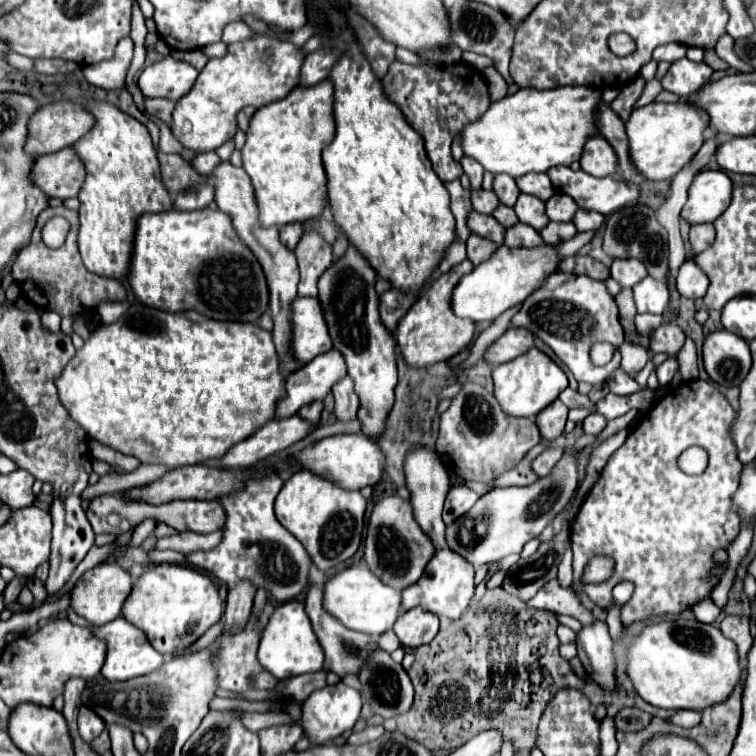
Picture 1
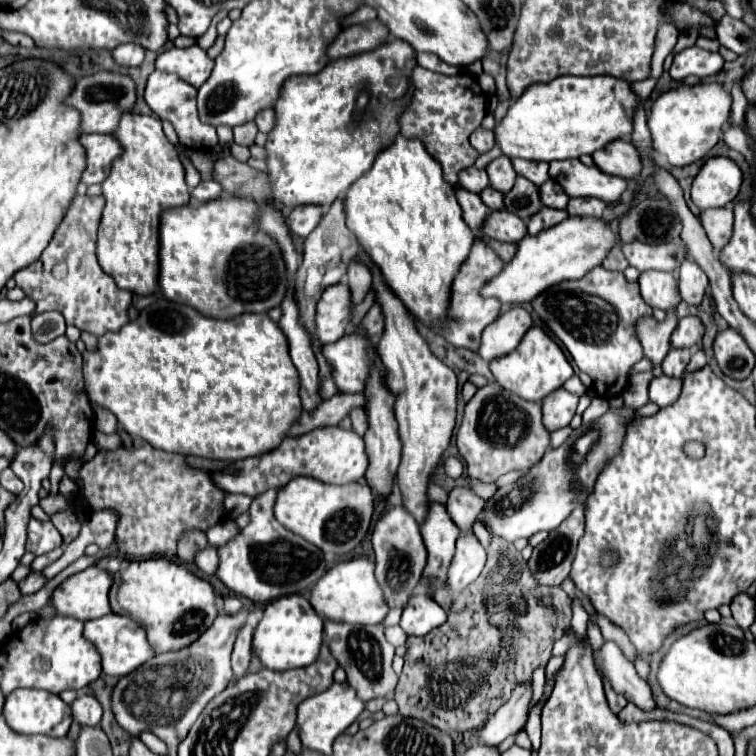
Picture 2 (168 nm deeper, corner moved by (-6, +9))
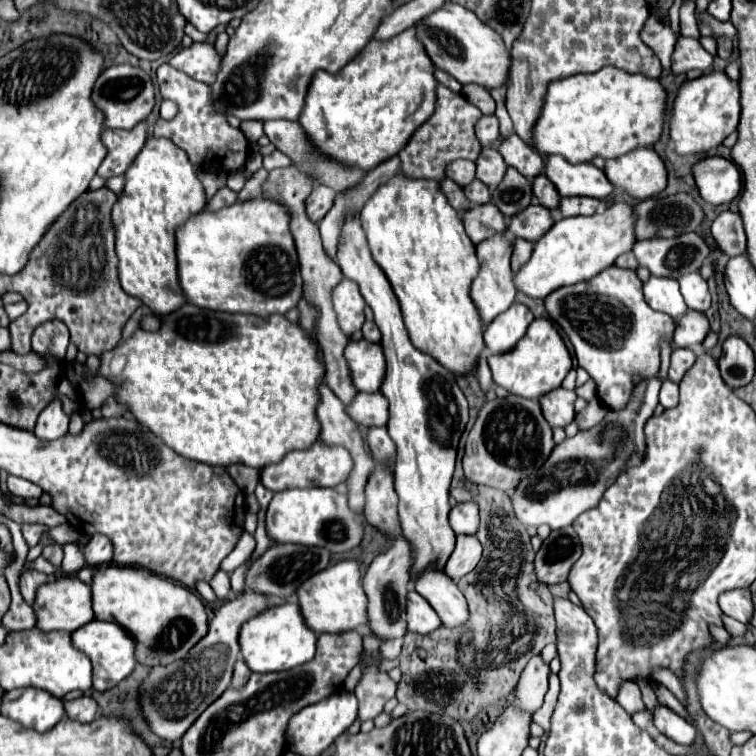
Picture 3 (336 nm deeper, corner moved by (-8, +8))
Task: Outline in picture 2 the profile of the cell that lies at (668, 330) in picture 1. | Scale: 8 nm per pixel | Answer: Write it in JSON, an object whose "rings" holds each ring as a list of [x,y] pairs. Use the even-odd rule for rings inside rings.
{"rings":[[[685,316],[679,320],[677,328],[673,330],[671,346],[673,348],[693,348],[701,342],[703,332],[705,332],[705,326],[697,316]]]}

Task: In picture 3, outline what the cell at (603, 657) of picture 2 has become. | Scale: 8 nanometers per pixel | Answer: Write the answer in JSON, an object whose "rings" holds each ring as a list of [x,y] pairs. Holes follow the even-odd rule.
{"rings":[[[659,703],[653,709],[653,723],[663,735],[667,735],[669,739],[683,743],[683,745],[691,743],[697,737],[697,731],[691,723],[687,723],[681,715],[677,715],[675,711],[671,711],[669,707],[659,705]]]}

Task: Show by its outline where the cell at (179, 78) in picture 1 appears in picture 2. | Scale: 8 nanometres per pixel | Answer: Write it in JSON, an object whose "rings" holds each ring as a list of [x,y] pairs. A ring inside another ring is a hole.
{"rings":[[[195,44],[189,48],[169,48],[159,54],[157,58],[157,70],[173,72],[187,84],[201,88],[201,84],[209,78],[213,68],[213,60],[207,56],[207,52]]]}

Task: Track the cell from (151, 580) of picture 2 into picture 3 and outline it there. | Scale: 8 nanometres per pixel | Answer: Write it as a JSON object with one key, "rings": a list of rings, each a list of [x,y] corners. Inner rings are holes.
{"rings":[[[107,565],[95,573],[91,587],[95,619],[113,619],[127,629],[137,641],[137,661],[141,665],[169,665],[185,657],[209,629],[203,599],[193,589],[149,569]]]}

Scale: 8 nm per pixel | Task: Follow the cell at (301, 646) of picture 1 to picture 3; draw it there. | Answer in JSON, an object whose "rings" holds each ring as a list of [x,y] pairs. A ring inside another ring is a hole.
{"rings":[[[281,603],[277,607],[265,609],[263,613],[249,619],[241,627],[241,637],[239,637],[245,663],[249,665],[251,671],[257,673],[287,671],[303,663],[309,663],[315,655],[315,643],[317,643],[317,633],[307,627],[301,615],[301,607],[297,603]]]}

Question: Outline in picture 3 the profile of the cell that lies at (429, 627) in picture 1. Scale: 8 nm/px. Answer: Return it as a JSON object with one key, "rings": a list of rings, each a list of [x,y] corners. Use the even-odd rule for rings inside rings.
{"rings":[[[409,591],[407,601],[407,631],[427,635],[441,627],[441,619],[435,613],[435,609],[423,599],[417,591]]]}

